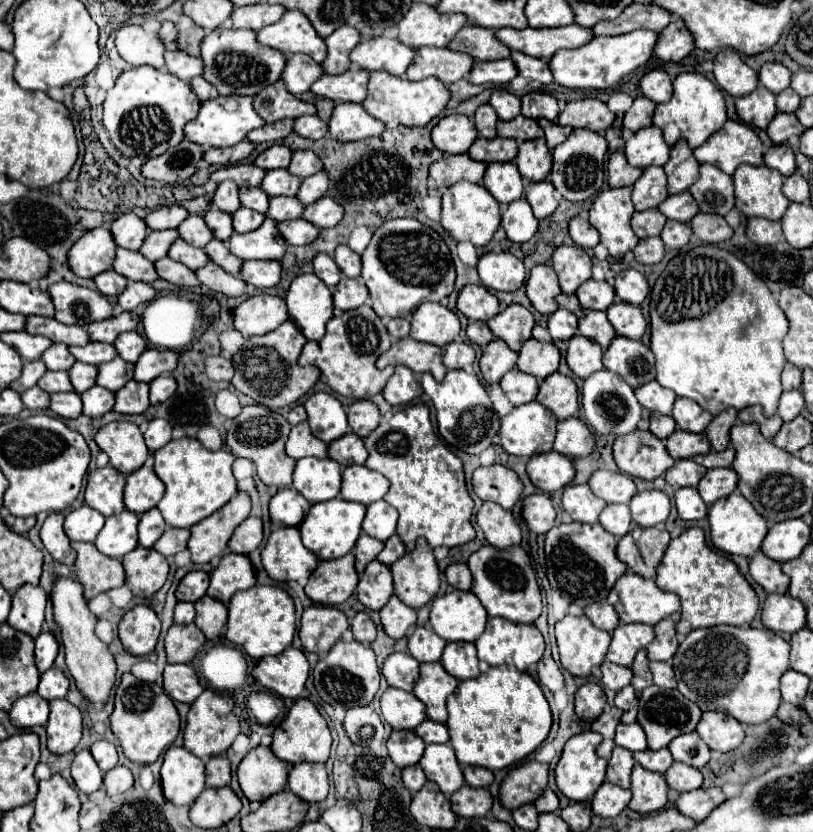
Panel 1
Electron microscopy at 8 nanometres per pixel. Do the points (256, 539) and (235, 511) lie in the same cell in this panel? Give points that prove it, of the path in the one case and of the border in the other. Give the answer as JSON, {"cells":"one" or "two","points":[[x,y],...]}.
{"cells":"two","points":[[228,550],[228,542],[234,530],[246,518],[251,516]]}

